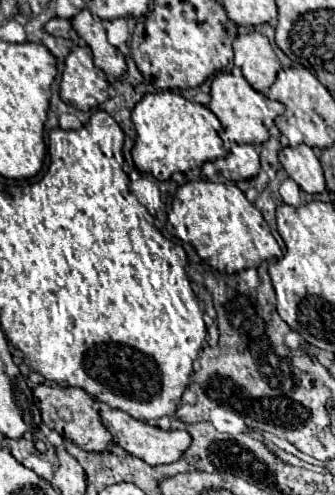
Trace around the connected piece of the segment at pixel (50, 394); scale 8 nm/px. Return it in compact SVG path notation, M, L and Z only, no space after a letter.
M40 384L34 388L34 402L42 412L42 422L56 430L62 438L72 440L76 446L80 446L86 452L108 452L114 444L110 432L104 428L100 412L94 408L94 398L82 390L82 388L56 388Z

